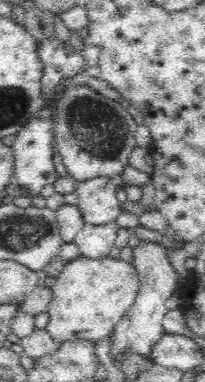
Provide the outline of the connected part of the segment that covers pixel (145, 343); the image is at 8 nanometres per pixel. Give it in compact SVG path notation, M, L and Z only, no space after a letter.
M141 240L133 249L134 260L132 265L138 272L141 288L137 294L135 302L125 312L121 320L114 326L110 336L110 351L113 360L119 358L123 352L134 352L140 354L143 358L151 359L151 350L153 346L161 340L165 330L161 322L167 314L168 309L165 303L169 300L178 286L177 273L173 265L166 257L166 249L161 244L151 241Z

